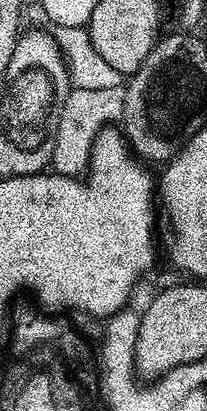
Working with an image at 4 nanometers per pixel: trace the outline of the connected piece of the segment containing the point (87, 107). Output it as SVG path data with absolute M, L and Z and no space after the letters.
M126 81L119 86L111 86L110 89L90 90L72 87L69 90L55 126L55 134L53 136L52 133L51 136L51 166L58 175L79 178L88 171L94 138L108 124L119 126L122 133L127 131L128 95L131 87L131 83Z

